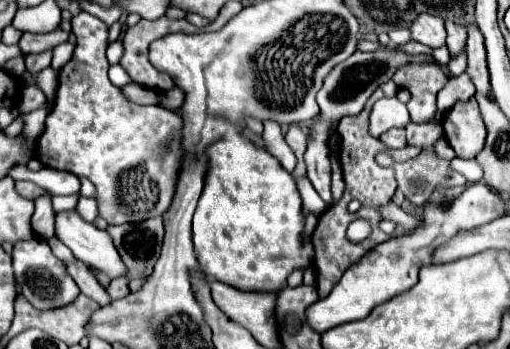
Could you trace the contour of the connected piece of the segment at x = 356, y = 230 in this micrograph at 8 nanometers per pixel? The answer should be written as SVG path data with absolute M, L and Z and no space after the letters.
M355 220L355 222L351 222L351 226L347 230L347 238L353 240L353 242L357 242L357 240L367 238L369 232L371 232L371 226L369 226L367 220Z

